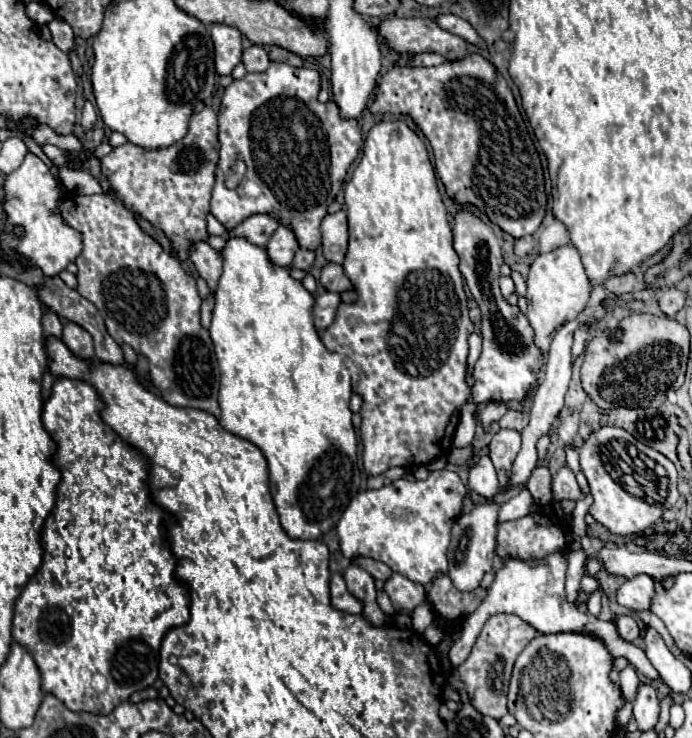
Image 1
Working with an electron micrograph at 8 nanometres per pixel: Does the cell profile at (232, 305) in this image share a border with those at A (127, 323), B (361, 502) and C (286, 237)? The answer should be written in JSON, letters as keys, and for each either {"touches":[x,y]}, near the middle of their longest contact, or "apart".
{"A":{"touches":[218,371]},"B":{"touches":[345,508]},"C":{"touches":[272,262]}}

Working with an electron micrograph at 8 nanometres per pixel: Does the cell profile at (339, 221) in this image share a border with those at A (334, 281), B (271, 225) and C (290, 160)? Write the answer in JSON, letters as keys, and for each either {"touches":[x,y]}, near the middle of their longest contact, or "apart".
{"A":{"touches":[335,262]},"B":"apart","C":{"touches":[320,230]}}

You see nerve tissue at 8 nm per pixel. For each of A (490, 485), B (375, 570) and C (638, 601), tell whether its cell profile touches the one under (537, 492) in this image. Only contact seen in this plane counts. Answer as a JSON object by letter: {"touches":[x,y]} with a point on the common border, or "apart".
{"A":"apart","B":"apart","C":"apart"}

